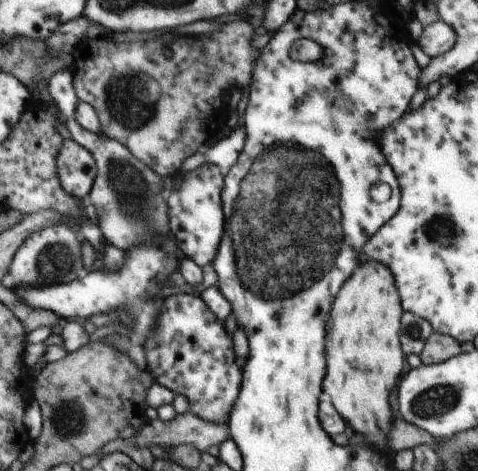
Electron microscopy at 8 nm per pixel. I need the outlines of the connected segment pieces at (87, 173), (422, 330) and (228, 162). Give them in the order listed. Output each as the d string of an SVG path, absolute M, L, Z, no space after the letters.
M73 139L65 140L56 162L63 190L69 195L86 199L97 173L93 154Z
M403 311L402 328L400 328L400 342L404 354L419 355L428 340L428 337L434 332L432 325L417 314Z
M234 128L230 135L217 142L213 147L208 148L204 156L208 163L215 164L227 172L236 164L240 152L244 148L245 140L244 128Z

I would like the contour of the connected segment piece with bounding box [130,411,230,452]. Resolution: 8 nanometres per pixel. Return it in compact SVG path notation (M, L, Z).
M188 411L174 419L149 420L130 441L143 448L158 444L162 447L192 445L204 452L214 444L220 444L229 436L226 424L211 423Z

